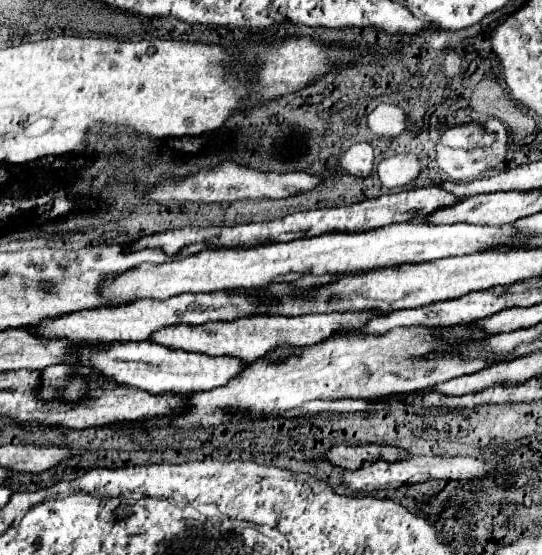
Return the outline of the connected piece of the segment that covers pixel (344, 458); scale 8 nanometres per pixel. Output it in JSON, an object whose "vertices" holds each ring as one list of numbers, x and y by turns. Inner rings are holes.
{"vertices":[[363,444,363,446,331,446,323,458,335,466,341,466,345,470,357,470,363,466,365,460,379,460,385,458,389,462,409,456,409,452,393,446,381,446,381,444]]}

